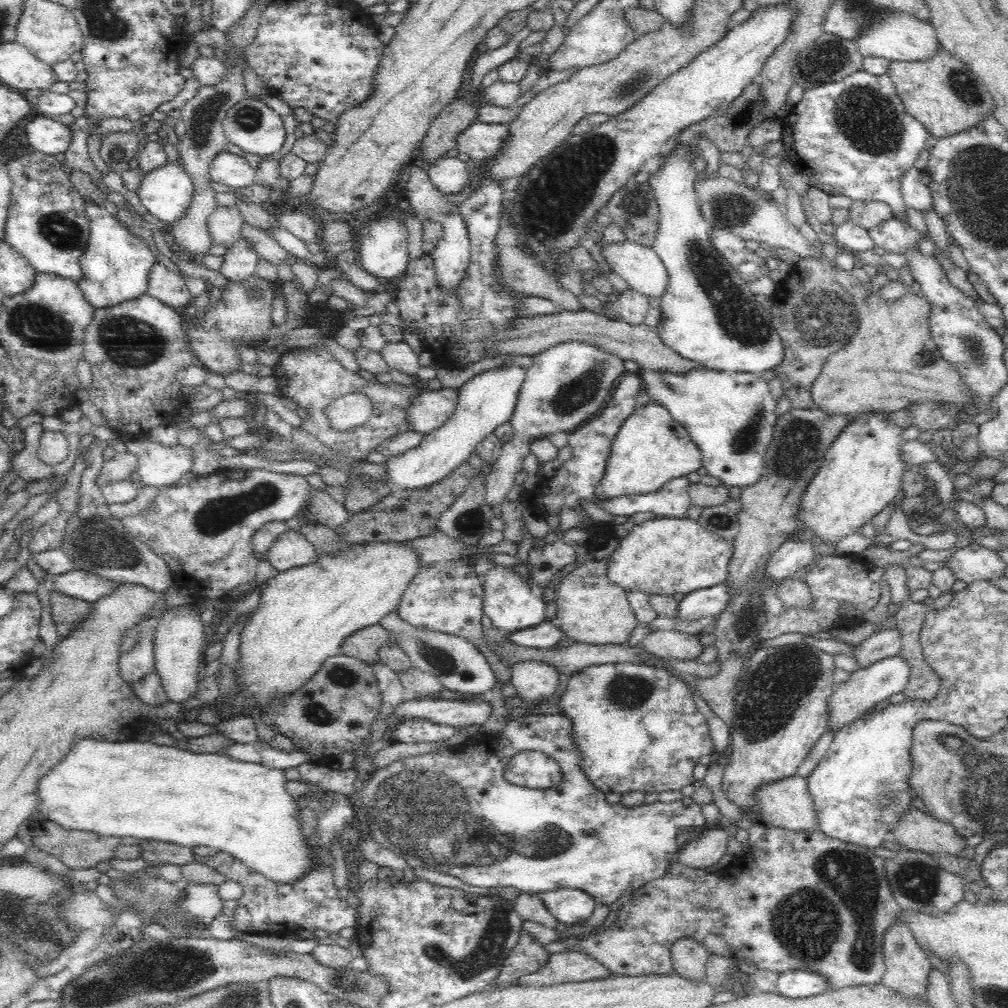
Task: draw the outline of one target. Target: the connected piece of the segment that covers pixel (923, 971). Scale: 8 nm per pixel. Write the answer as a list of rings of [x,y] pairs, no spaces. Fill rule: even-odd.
[[[894,921],[886,931],[882,943],[886,969],[880,983],[900,995],[908,997],[908,1000],[916,997],[926,1000],[927,998],[927,976],[932,969],[926,951],[920,948],[918,941],[914,939],[912,931],[906,923]]]

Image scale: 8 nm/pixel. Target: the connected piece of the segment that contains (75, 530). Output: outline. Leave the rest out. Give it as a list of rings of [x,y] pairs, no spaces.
[[[91,444],[85,458],[81,477],[81,495],[77,513],[67,520],[67,530],[61,542],[61,549],[72,560],[74,568],[99,574],[108,580],[117,580],[132,585],[142,585],[150,591],[165,592],[172,586],[172,571],[164,559],[160,558],[147,544],[130,535],[120,519],[108,513],[108,501],[104,499],[97,477],[102,464],[102,446]]]

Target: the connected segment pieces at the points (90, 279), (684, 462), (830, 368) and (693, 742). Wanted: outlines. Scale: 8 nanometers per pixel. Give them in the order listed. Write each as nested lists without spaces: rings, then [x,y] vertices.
[[[85,202],[90,240],[80,258],[82,278],[77,282],[83,297],[94,308],[108,308],[143,295],[148,290],[148,274],[157,262],[148,244],[121,226],[106,208]]]
[[[650,400],[647,405],[637,407],[622,422],[612,441],[604,474],[594,494],[600,502],[619,496],[648,494],[662,488],[674,478],[686,477],[701,466],[701,450],[688,431],[671,417],[667,408]]]
[[[837,265],[833,270],[835,282],[844,287],[853,298],[858,313],[859,328],[842,350],[832,353],[825,360],[820,374],[811,386],[812,408],[823,410],[830,416],[834,414],[856,416],[864,413],[896,412],[922,400],[936,403],[938,400],[943,400],[956,406],[974,402],[974,393],[968,391],[966,383],[960,379],[960,373],[944,360],[931,338],[930,305],[922,292],[909,290],[896,300],[884,300],[857,280],[852,272],[841,270]]]
[[[610,663],[610,664],[597,664],[594,666],[587,666],[580,669],[576,673],[569,676],[568,687],[566,692],[562,694],[562,698],[558,703],[558,709],[563,712],[565,718],[572,722],[573,738],[577,745],[579,754],[581,754],[582,771],[586,773],[588,781],[592,782],[592,785],[596,789],[600,789],[603,793],[608,792],[620,792],[624,794],[630,791],[640,791],[644,794],[648,792],[664,792],[664,790],[679,790],[693,784],[694,777],[693,768],[699,764],[699,759],[703,755],[714,754],[714,746],[712,738],[710,736],[709,726],[704,716],[698,714],[698,708],[693,700],[693,694],[687,688],[687,684],[683,680],[679,680],[678,677],[669,674],[666,669],[660,669],[660,667],[654,667],[654,665],[643,665],[638,663]]]

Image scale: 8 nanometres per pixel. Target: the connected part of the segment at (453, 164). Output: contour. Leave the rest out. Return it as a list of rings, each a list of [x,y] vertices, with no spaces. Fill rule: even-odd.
[[[442,157],[432,163],[427,170],[432,184],[444,194],[460,194],[467,187],[468,163],[458,157]]]

